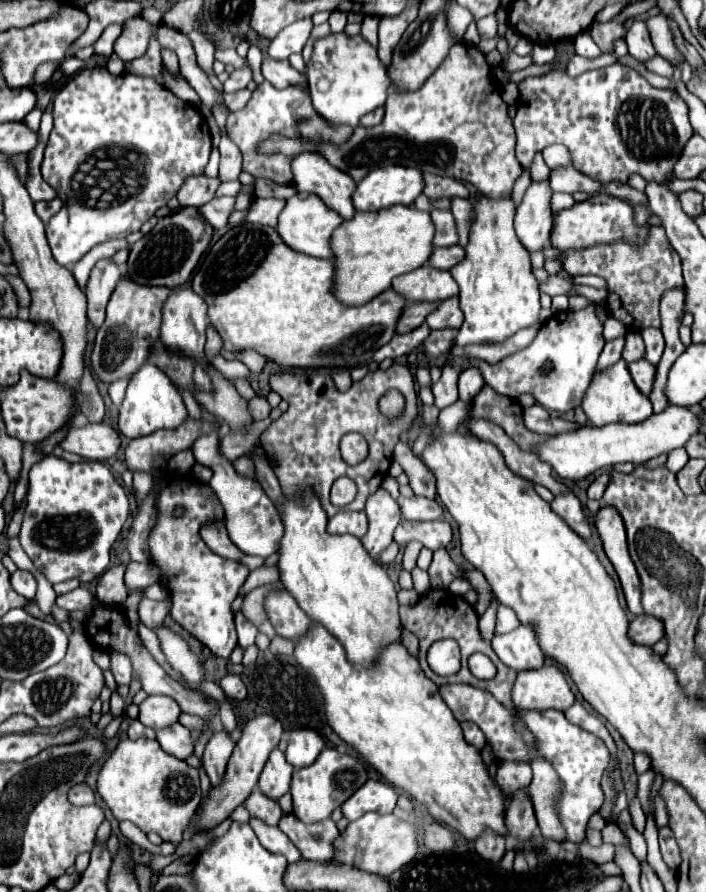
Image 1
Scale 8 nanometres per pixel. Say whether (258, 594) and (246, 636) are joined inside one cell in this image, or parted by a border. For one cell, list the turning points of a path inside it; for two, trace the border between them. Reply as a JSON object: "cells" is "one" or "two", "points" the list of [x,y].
{"cells":"two","points":[[240,611],[243,613],[243,616],[246,619],[249,619],[257,627],[258,633]]}

